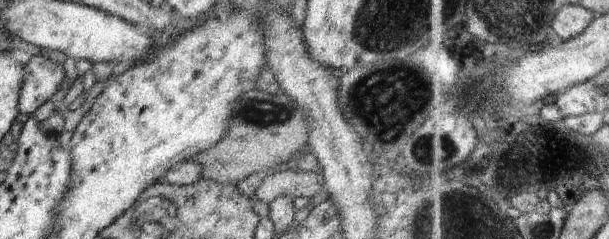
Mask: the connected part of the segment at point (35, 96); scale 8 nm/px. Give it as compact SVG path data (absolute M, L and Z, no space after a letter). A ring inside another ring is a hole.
M42 55L33 56L25 66L18 110L32 115L58 92L66 77L62 64Z

